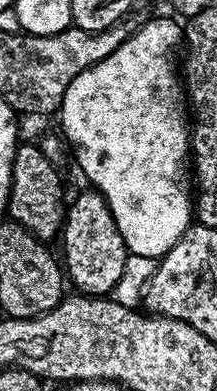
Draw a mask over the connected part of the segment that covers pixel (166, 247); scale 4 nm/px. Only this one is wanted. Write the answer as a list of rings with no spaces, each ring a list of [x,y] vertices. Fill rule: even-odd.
[[[155,18],[147,22],[143,27],[136,29],[130,38],[127,38],[105,60],[101,60],[95,66],[90,66],[81,76],[77,76],[70,84],[63,97],[61,115],[63,114],[63,130],[66,141],[75,145],[75,162],[83,169],[83,174],[88,178],[90,185],[103,195],[107,206],[111,209],[111,215],[115,217],[117,228],[125,240],[128,251],[139,258],[152,258],[158,260],[174,248],[181,240],[181,236],[193,222],[193,198],[187,195],[187,186],[183,183],[183,177],[189,174],[189,151],[191,148],[191,135],[189,133],[189,98],[185,93],[185,82],[181,77],[180,67],[175,66],[175,49],[181,46],[181,26],[174,22],[176,19]]]

